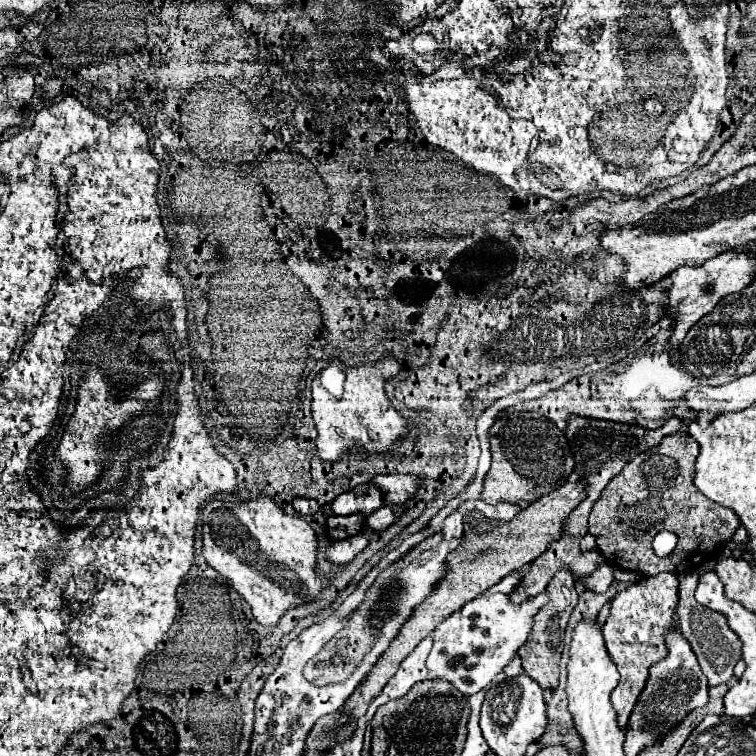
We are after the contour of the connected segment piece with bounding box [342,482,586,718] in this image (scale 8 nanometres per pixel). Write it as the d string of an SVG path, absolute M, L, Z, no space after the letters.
M564 482L558 490L552 490L550 494L530 502L528 508L520 510L508 522L486 518L480 510L470 510L464 516L464 534L460 538L460 546L446 558L446 574L440 578L434 590L414 608L412 616L406 618L398 636L390 642L388 650L372 666L370 676L366 676L366 682L362 682L362 686L358 686L358 690L354 690L354 694L346 700L346 706L342 706L342 716L358 718L366 714L368 704L396 674L400 662L420 644L422 638L426 638L446 618L446 614L452 614L454 610L462 608L464 602L474 600L510 572L516 572L534 558L538 558L546 550L548 542L560 536L564 518L584 500L584 496L584 486L580 482Z

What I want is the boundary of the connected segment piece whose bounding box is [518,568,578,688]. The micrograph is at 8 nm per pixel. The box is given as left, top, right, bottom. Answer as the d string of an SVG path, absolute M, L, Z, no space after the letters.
M562 568L562 570L558 570L558 574L554 574L554 578L546 586L546 594L548 594L550 602L546 602L546 606L542 606L542 610L538 610L538 614L534 616L534 626L532 626L530 638L518 654L522 658L522 668L526 670L526 674L530 678L534 678L542 688L556 688L558 686L558 662L560 662L560 654L564 648L564 630L566 630L568 618L572 614L572 608L578 602L574 578L568 568Z

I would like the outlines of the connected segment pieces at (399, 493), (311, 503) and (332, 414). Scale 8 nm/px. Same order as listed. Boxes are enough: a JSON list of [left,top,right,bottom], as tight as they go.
[[370,476,418,504],[292,498,318,514],[312,354,406,462]]

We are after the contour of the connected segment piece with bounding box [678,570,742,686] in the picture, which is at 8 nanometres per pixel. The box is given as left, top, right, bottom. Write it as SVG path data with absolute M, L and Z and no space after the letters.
M692 570L690 574L680 574L680 602L678 602L678 620L684 638L690 642L694 654L698 656L698 662L702 666L704 676L708 678L710 686L718 684L730 684L734 678L732 670L736 662L742 658L742 642L740 638L730 630L726 616L716 614L714 610L706 610L706 606L698 604L694 598L694 586L698 586L698 570Z

